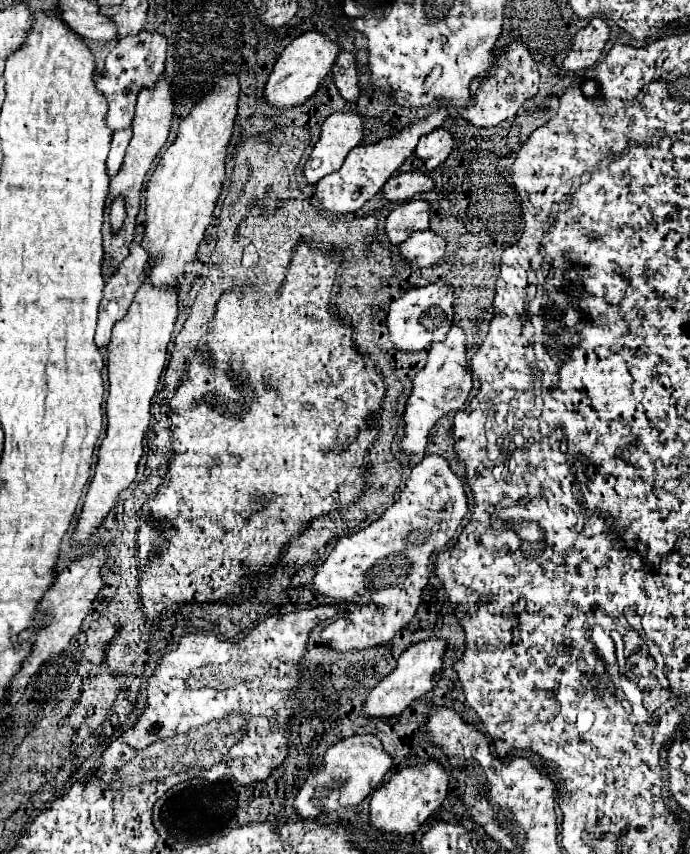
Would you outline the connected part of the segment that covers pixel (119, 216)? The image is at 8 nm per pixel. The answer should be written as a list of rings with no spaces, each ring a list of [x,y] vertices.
[[[114,199],[112,211],[110,211],[110,223],[112,223],[112,229],[120,229],[122,221],[124,221],[124,201],[122,201],[122,199]]]

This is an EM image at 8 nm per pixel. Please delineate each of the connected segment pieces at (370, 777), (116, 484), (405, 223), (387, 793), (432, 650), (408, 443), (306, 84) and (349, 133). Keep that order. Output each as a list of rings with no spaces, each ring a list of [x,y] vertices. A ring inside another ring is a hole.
[[[354,735],[332,745],[322,763],[310,773],[310,777],[300,787],[294,799],[294,811],[300,817],[320,817],[344,807],[354,807],[362,803],[374,787],[378,787],[384,775],[390,771],[392,759],[384,753],[382,743],[374,735]]]
[[[142,279],[142,285],[128,309],[128,315],[122,321],[118,321],[112,329],[106,363],[110,383],[106,399],[108,427],[106,437],[98,449],[100,459],[86,493],[86,503],[82,507],[76,531],[72,535],[72,547],[80,547],[90,541],[90,535],[102,525],[104,517],[114,507],[122,489],[126,489],[136,477],[136,467],[142,457],[142,441],[152,417],[152,397],[156,393],[160,373],[166,363],[166,347],[170,343],[172,327],[178,315],[176,303],[176,289],[154,287],[148,279]]]
[[[412,199],[406,203],[400,203],[396,209],[392,209],[386,217],[386,237],[392,245],[404,243],[414,231],[428,229],[430,213],[426,213],[428,203],[422,199]],[[412,207],[418,207],[418,215],[412,211]]]
[[[426,761],[416,767],[406,767],[392,775],[388,783],[372,793],[370,825],[384,833],[412,835],[434,813],[448,793],[448,775],[436,761]]]
[[[436,637],[408,647],[398,657],[396,667],[382,681],[378,681],[376,687],[370,689],[370,693],[362,705],[362,713],[368,717],[388,717],[388,715],[402,713],[414,699],[422,697],[424,693],[428,693],[436,685],[440,669],[442,669],[444,651],[446,651],[446,641],[436,639]]]
[[[452,327],[442,343],[432,345],[428,351],[428,361],[412,381],[412,393],[406,401],[404,435],[398,443],[398,449],[404,455],[424,455],[428,433],[434,423],[452,409],[462,409],[468,393],[472,389],[472,375],[466,371],[466,339],[460,327]]]
[[[308,31],[300,37],[296,37],[290,45],[284,47],[284,51],[280,53],[280,57],[266,81],[266,87],[264,87],[266,103],[274,109],[292,109],[296,105],[302,105],[308,97],[314,95],[320,81],[330,73],[332,63],[338,57],[338,51],[340,51],[340,45],[328,41],[322,33]]]
[[[338,111],[326,117],[322,123],[320,139],[312,147],[310,159],[306,161],[302,173],[308,185],[316,185],[324,175],[340,169],[348,151],[362,141],[362,117],[352,111]]]

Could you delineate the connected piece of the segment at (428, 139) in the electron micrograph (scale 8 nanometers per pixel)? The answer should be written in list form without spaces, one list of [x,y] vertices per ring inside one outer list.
[[[434,129],[432,133],[420,137],[418,147],[414,149],[414,155],[418,161],[424,163],[426,171],[434,171],[438,165],[446,161],[454,145],[454,139],[444,129]]]

